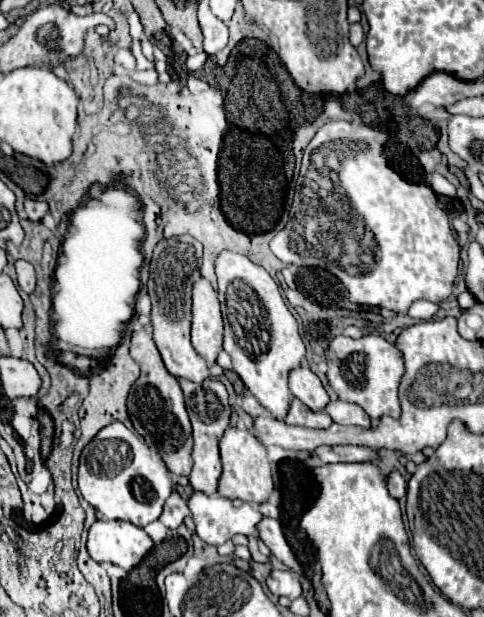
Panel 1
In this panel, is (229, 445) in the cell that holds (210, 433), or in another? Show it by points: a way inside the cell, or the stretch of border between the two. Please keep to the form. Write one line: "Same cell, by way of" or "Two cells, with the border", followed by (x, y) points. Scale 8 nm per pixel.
Two cells, with the border (217, 494), (218, 481), (222, 474), (222, 462), (220, 459), (220, 450), (218, 447), (218, 443), (219, 440), (223, 437), (225, 430), (232, 425)

